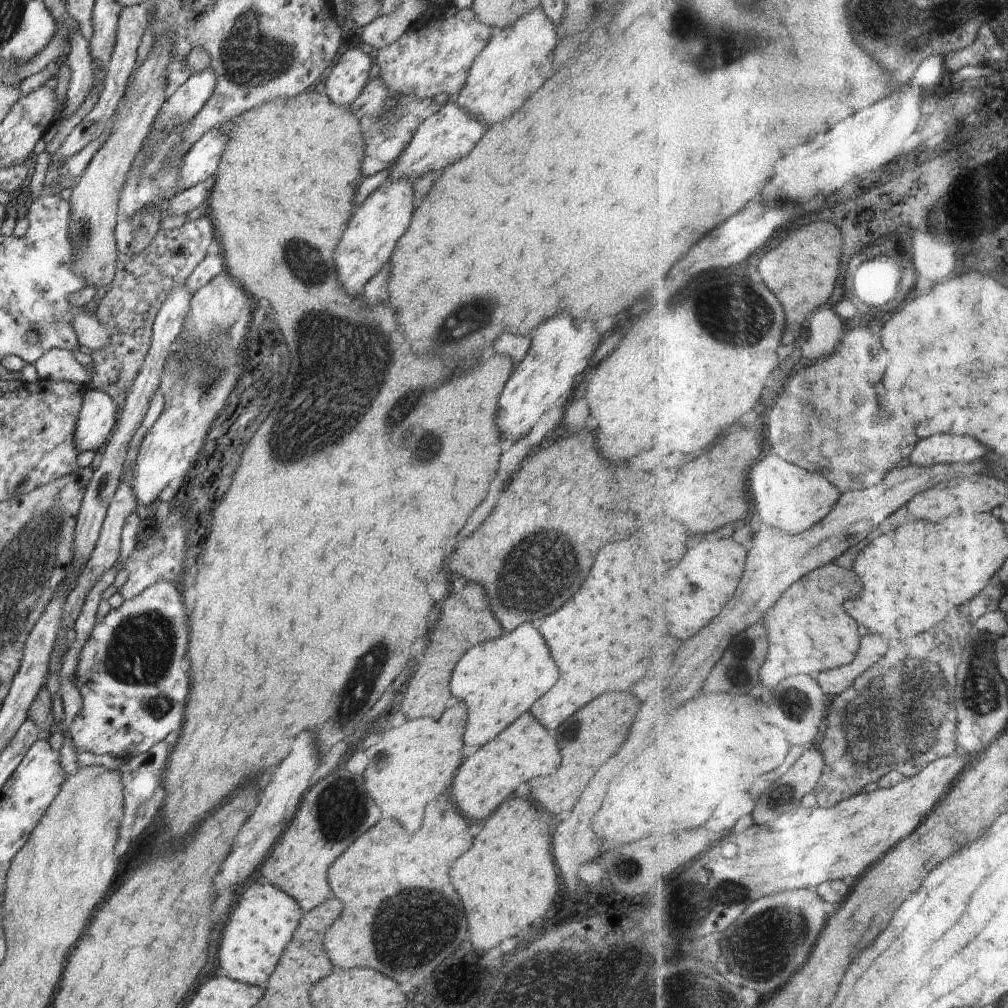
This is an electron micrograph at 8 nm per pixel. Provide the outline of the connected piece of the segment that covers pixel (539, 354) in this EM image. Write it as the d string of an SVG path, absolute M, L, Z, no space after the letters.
M556 316L554 320L536 328L532 346L524 360L513 369L499 396L496 426L502 438L517 441L526 437L546 410L564 409L570 402L570 394L580 374L588 368L592 354L601 343L602 336L596 332L594 324L588 322L576 328L568 316Z

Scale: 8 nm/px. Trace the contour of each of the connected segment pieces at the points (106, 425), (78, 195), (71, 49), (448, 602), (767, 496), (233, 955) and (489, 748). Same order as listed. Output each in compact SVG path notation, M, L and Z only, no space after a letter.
M86 387L74 429L74 446L80 452L97 451L117 423L116 403L108 393Z
M162 35L154 39L154 44L142 66L135 70L127 85L124 105L118 107L111 125L111 135L96 152L83 172L74 183L70 197L69 239L73 252L71 271L87 282L87 286L102 288L108 286L116 274L116 261L119 250L116 249L115 228L119 212L121 190L127 182L132 163L138 151L145 144L148 133L155 123L164 101L168 98L169 88L166 68L173 60L171 55L171 37Z
M72 31L68 36L68 51L64 60L70 67L71 78L63 102L62 118L70 118L84 104L92 86L96 83L92 59L89 53L89 42L80 31Z
M468 582L459 593L450 592L441 602L438 623L430 627L425 653L414 666L408 678L407 690L400 711L407 720L432 717L438 720L448 708L448 700L452 698L449 680L462 655L473 646L484 641L500 638L506 632L500 626L489 607L487 592L478 583Z
M768 456L756 466L752 474L752 490L764 522L792 534L806 532L808 528L814 528L814 524L822 522L836 508L842 496L842 492L820 472L808 474L808 470L780 456Z
M250 884L230 914L230 922L222 931L218 964L235 981L265 989L277 967L282 951L299 925L304 910L288 893L273 884Z
M531 712L520 715L508 728L505 728L496 738L481 746L476 753L463 759L455 772L450 788L450 799L457 810L462 810L472 820L488 818L502 802L514 796L514 791L522 782L528 782L536 776L551 776L560 766L561 754L553 732L547 729Z

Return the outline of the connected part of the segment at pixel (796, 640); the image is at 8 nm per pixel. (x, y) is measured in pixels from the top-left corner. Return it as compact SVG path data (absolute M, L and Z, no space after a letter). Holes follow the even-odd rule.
M838 564L824 565L820 570L808 574L802 582L794 584L782 604L782 600L766 616L770 626L772 652L768 654L768 664L764 664L764 684L776 688L784 678L794 674L814 674L832 668L852 664L860 650L860 630L858 622L846 612L846 602L856 600L864 594L862 578L852 570ZM786 606L792 606L786 610ZM786 612L790 612L786 616Z

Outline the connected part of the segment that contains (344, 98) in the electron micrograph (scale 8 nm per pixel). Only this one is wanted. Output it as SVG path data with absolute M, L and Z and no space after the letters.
M350 47L336 58L324 92L336 106L349 108L368 82L370 70L370 57L360 47Z

